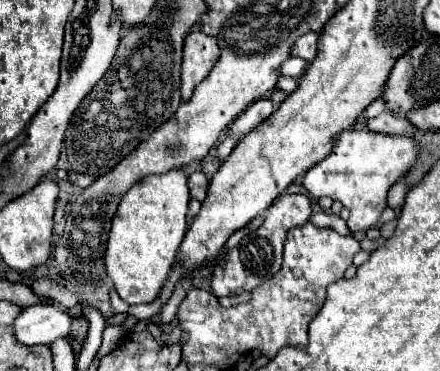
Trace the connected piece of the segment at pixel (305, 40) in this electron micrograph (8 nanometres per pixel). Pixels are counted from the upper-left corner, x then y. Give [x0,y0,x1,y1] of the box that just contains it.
[292,33,318,61]

